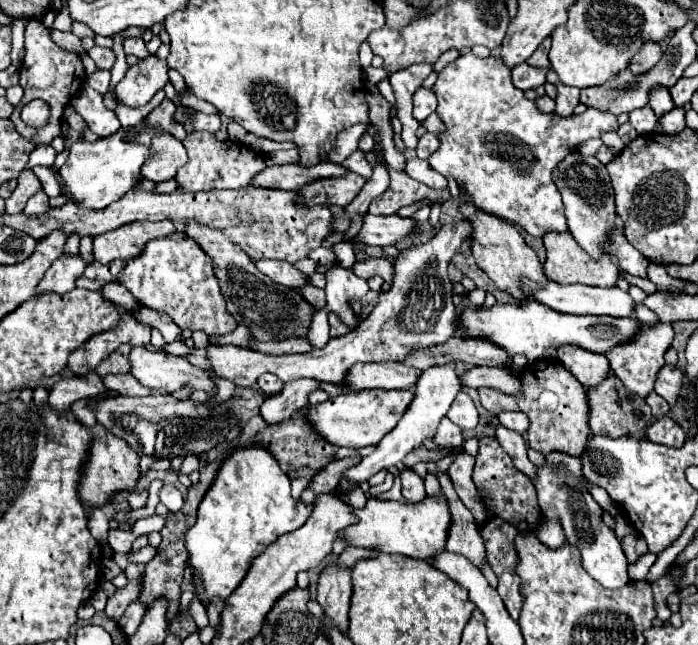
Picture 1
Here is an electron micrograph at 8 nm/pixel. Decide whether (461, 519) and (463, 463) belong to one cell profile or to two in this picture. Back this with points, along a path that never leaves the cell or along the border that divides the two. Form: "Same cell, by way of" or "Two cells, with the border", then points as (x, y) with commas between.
Two cells, with the border (447, 474), (460, 501), (473, 513), (474, 519), (478, 522), (479, 526)

